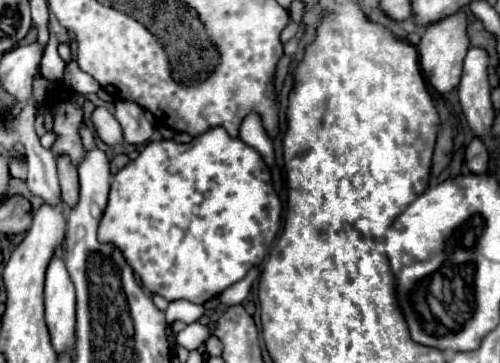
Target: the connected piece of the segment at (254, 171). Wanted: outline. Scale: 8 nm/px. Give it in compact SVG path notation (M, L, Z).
M216 126L216 128L210 128L204 134L196 136L188 144L178 144L174 140L148 142L136 160L130 160L122 170L118 170L112 178L108 206L106 206L102 220L100 220L100 226L98 226L98 240L102 244L106 244L106 242L114 244L124 254L124 258L132 266L132 270L140 276L142 286L148 288L152 294L158 294L158 296L166 298L168 302L188 300L194 304L204 304L206 300L222 294L234 282L242 280L252 266L258 266L264 260L268 246L272 244L272 240L276 238L276 234L280 230L280 214L282 214L282 202L280 202L276 190L272 188L270 168L266 166L262 156L254 148L244 144L240 138L228 136L228 132L222 126Z

